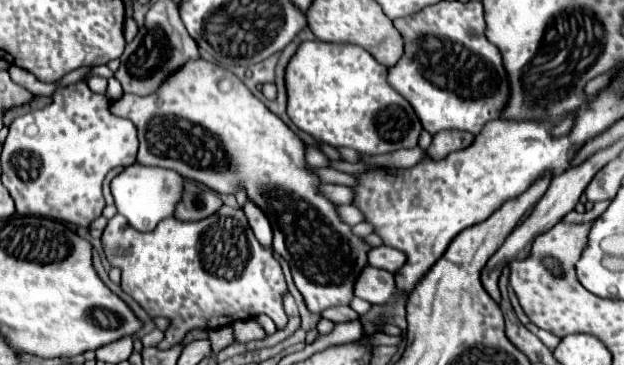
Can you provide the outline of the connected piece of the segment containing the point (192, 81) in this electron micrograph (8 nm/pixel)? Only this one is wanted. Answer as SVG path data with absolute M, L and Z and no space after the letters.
M205 59L189 61L175 75L171 75L155 95L123 95L119 101L111 103L111 113L131 119L137 127L137 163L173 169L179 175L195 179L217 193L235 195L239 189L245 189L251 203L255 203L271 221L273 249L289 263L295 287L303 295L305 307L311 313L321 313L327 307L351 303L355 279L367 267L367 253L371 251L371 245L355 235L351 225L341 221L337 205L321 195L321 179L313 173L313 167L305 159L305 143L229 69Z

